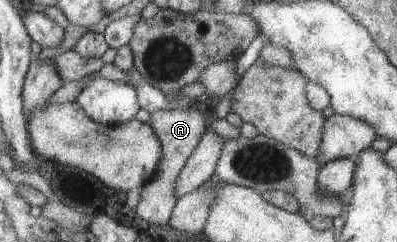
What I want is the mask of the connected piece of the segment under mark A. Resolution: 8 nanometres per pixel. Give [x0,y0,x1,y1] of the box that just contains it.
[135,108,209,226]

